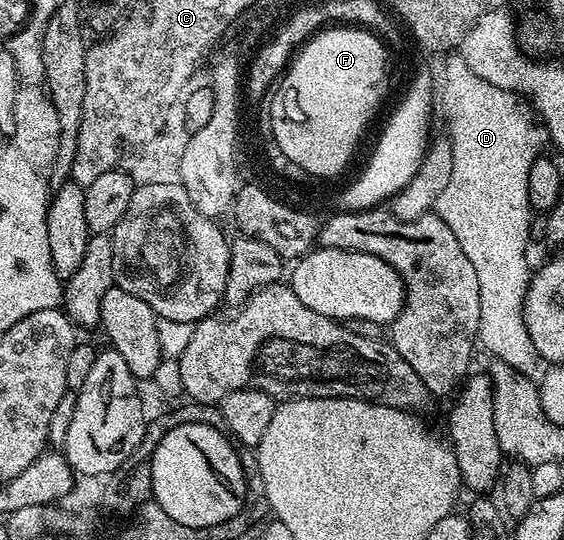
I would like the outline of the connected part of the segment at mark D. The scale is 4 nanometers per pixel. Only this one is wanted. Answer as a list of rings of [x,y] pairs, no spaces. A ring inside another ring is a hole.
[[[461,54],[447,55],[445,60],[442,84],[440,80],[440,104],[442,100],[446,128],[450,131],[452,178],[440,193],[440,198],[436,198],[433,211],[448,222],[448,230],[456,234],[460,250],[464,250],[468,262],[472,262],[476,269],[476,282],[480,282],[479,341],[483,345],[486,343],[493,359],[506,362],[516,371],[534,374],[540,365],[540,357],[536,346],[532,346],[532,338],[528,338],[528,326],[524,326],[524,298],[532,275],[530,260],[526,257],[526,248],[530,244],[528,222],[532,215],[528,202],[528,170],[532,170],[532,162],[547,151],[546,125],[523,97],[515,92],[500,90],[500,86],[492,86],[492,82],[484,82],[484,78],[472,74]]]

